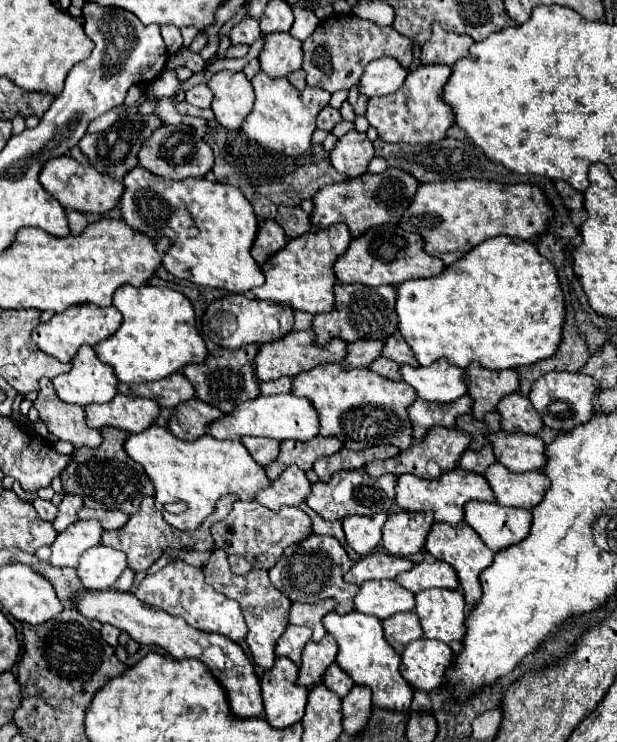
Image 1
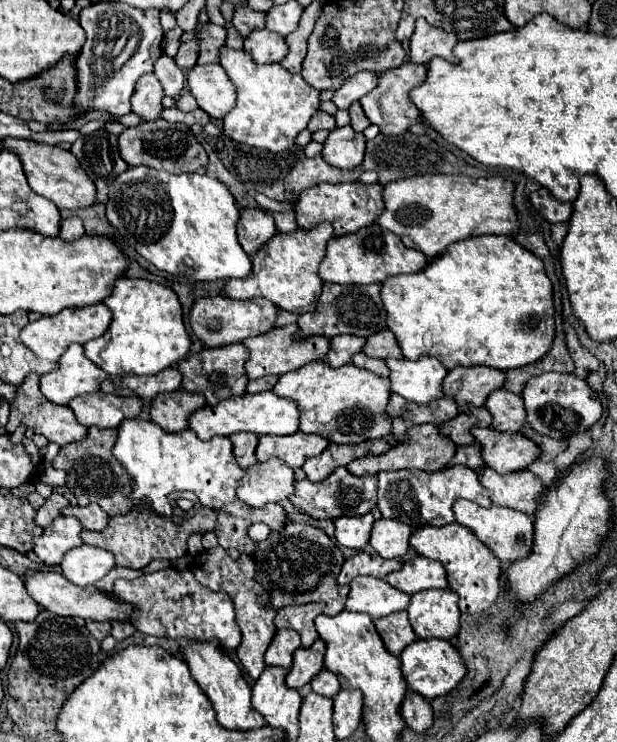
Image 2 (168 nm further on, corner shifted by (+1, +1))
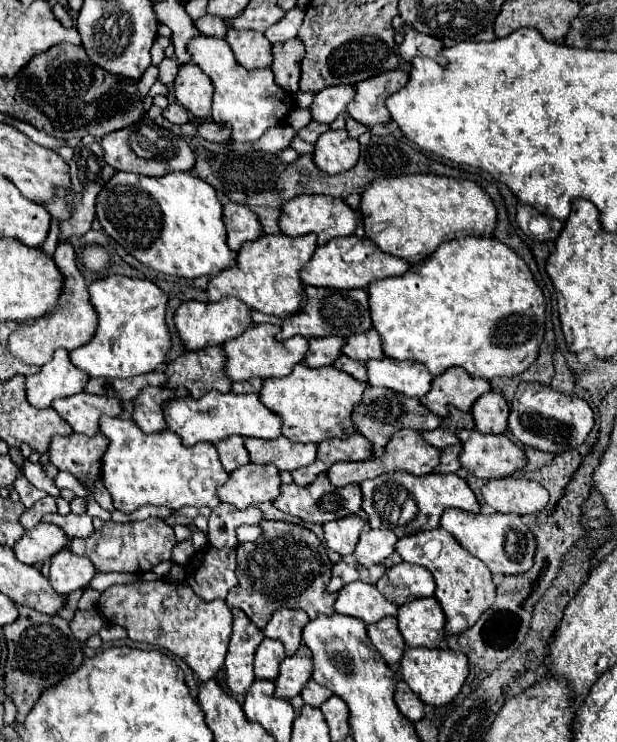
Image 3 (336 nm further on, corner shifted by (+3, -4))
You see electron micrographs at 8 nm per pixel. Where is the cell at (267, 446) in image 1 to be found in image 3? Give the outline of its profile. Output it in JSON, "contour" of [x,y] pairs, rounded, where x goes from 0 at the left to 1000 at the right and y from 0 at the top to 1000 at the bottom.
{"contour":[[[374,586],[361,594],[355,594],[348,600],[352,611],[355,611],[355,621],[361,627],[361,632],[368,637],[374,637],[378,632],[391,629],[391,627],[400,627],[404,624],[404,611],[394,600],[394,589],[384,589],[384,586]]]}

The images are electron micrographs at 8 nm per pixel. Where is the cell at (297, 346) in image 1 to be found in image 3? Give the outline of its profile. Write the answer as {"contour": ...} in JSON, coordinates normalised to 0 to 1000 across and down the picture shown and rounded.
{"contour":[[[423,435],[423,438],[407,438],[400,446],[391,449],[391,454],[365,460],[358,470],[365,473],[365,503],[371,505],[374,513],[400,513],[407,508],[423,508],[423,511],[462,508],[472,503],[475,492],[488,489],[488,484],[494,481],[498,457],[478,451],[475,457],[449,460],[442,438]]]}

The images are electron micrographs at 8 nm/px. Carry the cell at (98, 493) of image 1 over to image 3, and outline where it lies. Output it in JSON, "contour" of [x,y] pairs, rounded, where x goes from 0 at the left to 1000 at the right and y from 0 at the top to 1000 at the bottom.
{"contour":[[[115,584],[112,589],[89,586],[79,597],[79,621],[96,635],[112,635],[125,646],[147,651],[164,643],[164,613],[173,605],[173,589],[157,584],[154,589]]]}

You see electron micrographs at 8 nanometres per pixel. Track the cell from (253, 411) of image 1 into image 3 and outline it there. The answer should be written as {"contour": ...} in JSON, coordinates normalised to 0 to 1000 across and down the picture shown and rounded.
{"contour":[[[339,527],[323,538],[310,538],[310,532],[293,538],[277,538],[264,549],[264,559],[271,578],[290,586],[293,597],[300,597],[303,602],[323,594],[352,597],[374,586],[420,589],[420,592],[449,592],[455,586],[455,562],[429,551],[429,546],[420,540],[420,532],[413,530],[381,532],[381,530]]]}

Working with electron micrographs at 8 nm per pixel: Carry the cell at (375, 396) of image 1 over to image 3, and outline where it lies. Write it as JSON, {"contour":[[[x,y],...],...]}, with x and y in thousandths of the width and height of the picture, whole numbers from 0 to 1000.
{"contour":[[[491,489],[475,495],[475,500],[465,508],[449,511],[429,511],[426,522],[420,527],[423,543],[449,557],[459,565],[455,584],[472,594],[488,597],[520,597],[524,592],[536,589],[562,589],[575,584],[569,554],[572,546],[585,543],[585,532],[592,527],[592,516],[569,511],[569,505],[543,497],[543,495],[517,495],[504,497]]]}

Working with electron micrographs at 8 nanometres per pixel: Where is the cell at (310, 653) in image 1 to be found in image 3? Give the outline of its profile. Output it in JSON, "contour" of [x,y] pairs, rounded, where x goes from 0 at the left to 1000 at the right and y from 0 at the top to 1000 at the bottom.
{"contour":[[[488,869],[475,885],[465,885],[452,896],[452,912],[446,915],[446,937],[455,942],[472,942],[485,937],[504,912],[504,896],[504,880],[494,869]]]}

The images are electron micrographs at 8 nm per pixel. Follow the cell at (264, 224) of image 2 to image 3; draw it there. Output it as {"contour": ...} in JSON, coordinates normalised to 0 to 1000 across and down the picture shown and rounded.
{"contour":[[[387,274],[361,276],[361,301],[368,306],[368,330],[374,338],[387,338],[397,325],[413,325],[423,317],[417,290]]]}

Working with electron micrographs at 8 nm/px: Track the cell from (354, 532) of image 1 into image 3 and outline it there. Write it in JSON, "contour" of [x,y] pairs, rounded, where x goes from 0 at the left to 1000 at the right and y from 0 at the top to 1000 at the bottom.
{"contour":[[[579,694],[559,697],[559,699],[543,699],[540,705],[524,705],[530,737],[546,743],[553,751],[569,748],[579,735],[579,726],[588,716],[588,708],[592,708],[592,702]]]}

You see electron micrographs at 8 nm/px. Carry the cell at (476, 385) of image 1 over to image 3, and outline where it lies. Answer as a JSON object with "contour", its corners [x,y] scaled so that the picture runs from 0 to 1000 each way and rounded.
{"contour":[[[731,495],[718,505],[702,508],[695,530],[682,535],[682,546],[712,562],[721,562],[724,546],[760,554],[770,538],[789,527],[796,527],[793,513],[763,508],[750,495]]]}

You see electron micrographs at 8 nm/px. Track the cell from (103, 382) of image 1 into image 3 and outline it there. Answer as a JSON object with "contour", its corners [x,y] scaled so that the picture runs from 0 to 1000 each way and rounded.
{"contour":[[[92,470],[63,503],[41,511],[44,540],[60,551],[76,551],[96,535],[131,530],[144,505],[112,487],[112,473]]]}

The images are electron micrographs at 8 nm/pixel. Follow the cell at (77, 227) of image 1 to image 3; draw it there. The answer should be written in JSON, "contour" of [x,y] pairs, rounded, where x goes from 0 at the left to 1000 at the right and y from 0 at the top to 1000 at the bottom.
{"contour":[[[109,325],[96,327],[86,349],[89,349],[89,357],[96,360],[96,365],[102,371],[102,395],[92,403],[92,411],[79,422],[73,422],[70,427],[53,433],[50,438],[34,435],[24,443],[24,449],[15,451],[15,460],[11,460],[11,470],[18,473],[21,481],[41,487],[44,492],[60,492],[60,495],[73,492],[86,481],[86,473],[96,470],[96,468],[102,468],[109,473],[118,473],[118,470],[144,462],[151,449],[154,449],[154,441],[157,441],[157,422],[144,411],[141,384],[138,384],[138,376],[135,376],[131,365],[125,363],[118,330],[109,327]]]}

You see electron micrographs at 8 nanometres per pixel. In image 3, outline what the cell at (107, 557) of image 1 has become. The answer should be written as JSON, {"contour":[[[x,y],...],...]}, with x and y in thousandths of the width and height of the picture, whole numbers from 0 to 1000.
{"contour":[[[112,740],[96,743],[83,753],[79,764],[79,786],[89,799],[109,802],[122,794],[138,791],[154,775],[154,764],[144,753],[115,745]]]}

